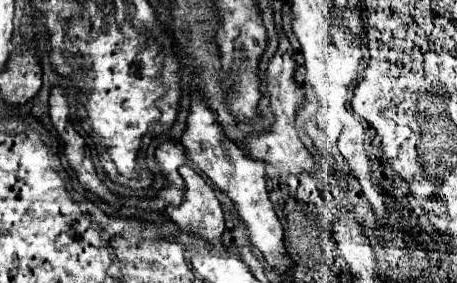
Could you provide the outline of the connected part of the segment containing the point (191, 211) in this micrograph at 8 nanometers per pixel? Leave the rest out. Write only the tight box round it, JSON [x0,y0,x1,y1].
[165,165,227,255]

